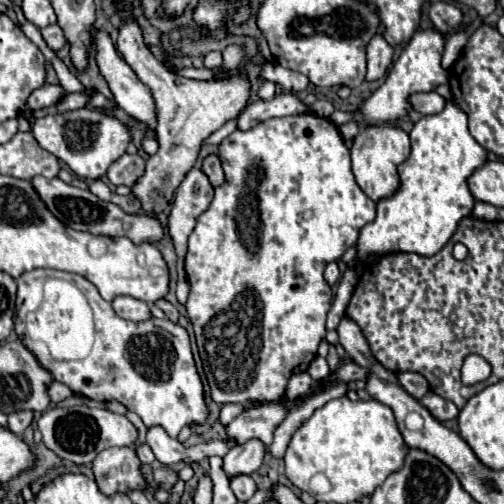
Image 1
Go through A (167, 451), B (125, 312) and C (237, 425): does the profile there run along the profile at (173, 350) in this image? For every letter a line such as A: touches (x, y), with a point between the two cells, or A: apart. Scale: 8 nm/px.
A: touches (164, 430)
B: touches (127, 319)
C: apart

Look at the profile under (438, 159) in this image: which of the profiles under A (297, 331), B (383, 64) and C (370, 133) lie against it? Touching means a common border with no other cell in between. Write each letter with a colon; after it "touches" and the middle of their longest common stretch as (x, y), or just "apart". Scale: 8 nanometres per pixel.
A: touches (367, 223)
B: apart
C: touches (399, 172)

